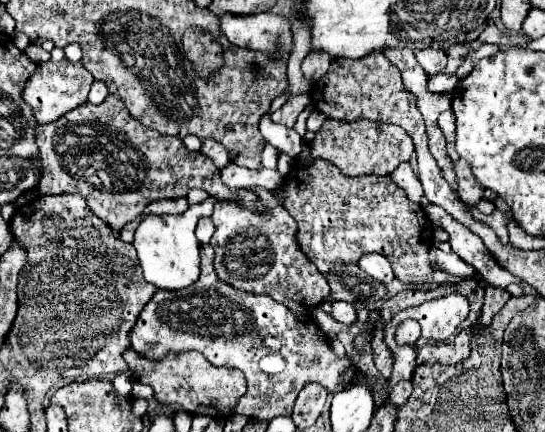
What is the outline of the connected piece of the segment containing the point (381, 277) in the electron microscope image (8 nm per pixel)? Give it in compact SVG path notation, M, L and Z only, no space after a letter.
M376 252L364 254L364 256L358 260L358 266L360 266L366 274L370 274L374 280L378 280L378 282L382 282L382 284L388 284L388 282L394 278L392 268L390 268L390 262L388 262L386 256L382 256L382 254L376 254Z

